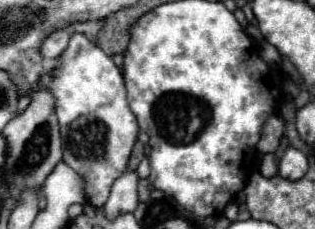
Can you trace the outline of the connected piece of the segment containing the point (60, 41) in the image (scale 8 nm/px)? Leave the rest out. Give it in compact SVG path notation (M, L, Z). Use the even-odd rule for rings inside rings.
M61 29L61 31L57 31L57 33L51 33L45 41L43 41L43 45L41 45L41 55L43 55L43 59L45 61L53 61L53 59L57 59L63 51L65 51L65 47L67 47L67 43L69 43L69 31L65 31L65 29Z

